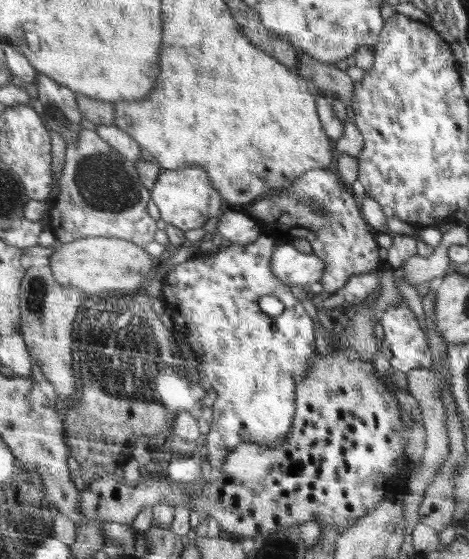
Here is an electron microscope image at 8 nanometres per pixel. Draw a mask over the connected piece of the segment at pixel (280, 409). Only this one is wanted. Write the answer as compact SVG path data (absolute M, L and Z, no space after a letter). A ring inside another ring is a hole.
M261 236L259 240L245 246L228 244L222 247L220 251L215 250L205 255L197 254L189 260L175 265L163 278L161 285L164 307L166 307L173 316L172 320L175 322L175 328L177 328L179 332L187 334L187 340L189 340L191 348L195 350L199 364L201 364L203 370L205 370L205 378L209 380L209 384L213 385L211 390L217 395L217 400L215 400L215 404L213 404L213 413L210 422L211 429L207 434L207 438L205 438L207 441L205 447L207 447L207 452L209 452L207 454L207 459L214 471L221 470L221 467L225 465L225 460L228 460L228 454L233 452L233 449L237 448L237 446L243 445L244 442L255 442L260 446L267 447L281 447L281 442L284 442L285 436L291 433L291 430L289 430L289 426L293 426L291 420L295 420L296 418L297 407L295 403L297 385L299 385L300 380L304 378L303 372L305 372L305 368L307 368L308 372L308 366L313 364L313 358L311 358L311 362L305 362L305 358L309 358L309 356L315 352L315 330L313 330L313 320L307 316L307 312L301 302L289 292L290 286L283 283L276 274L273 274L272 257L275 256L275 252L275 244L273 244L271 237L268 236ZM267 295L276 296L283 302L284 310L282 314L278 316L268 316L261 311L261 308L259 308L259 299L261 296Z

